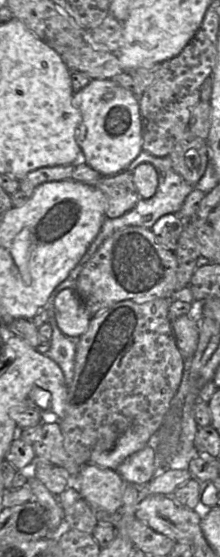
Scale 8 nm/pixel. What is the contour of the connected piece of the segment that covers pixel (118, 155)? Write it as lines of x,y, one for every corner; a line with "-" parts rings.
95,79
74,93
72,100
86,127
86,136
81,142
85,163
105,177
125,171
142,151
139,99
112,80

